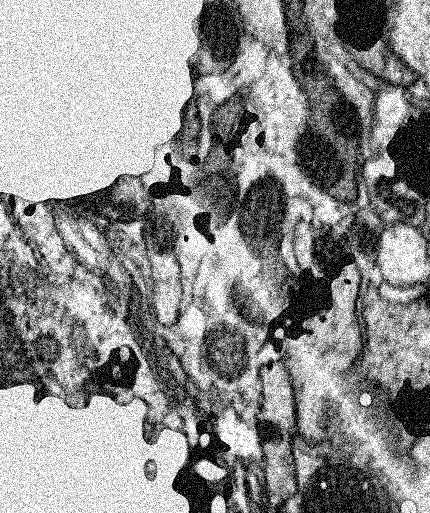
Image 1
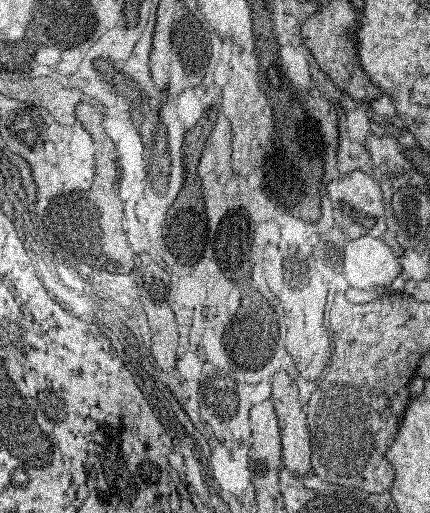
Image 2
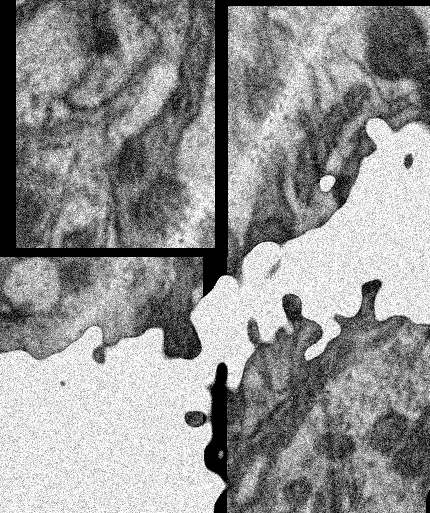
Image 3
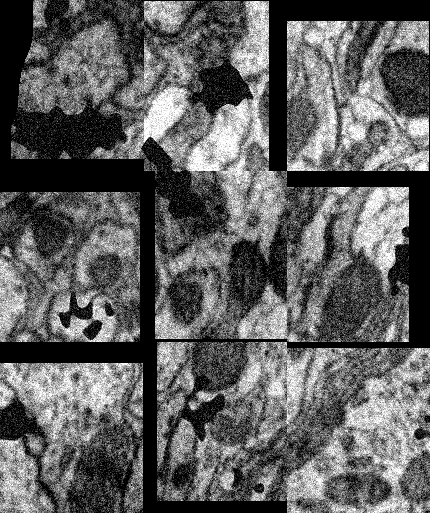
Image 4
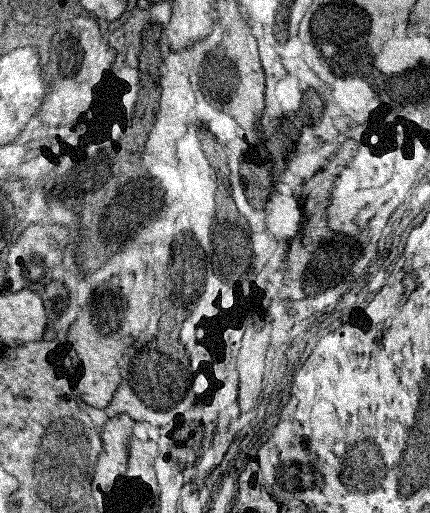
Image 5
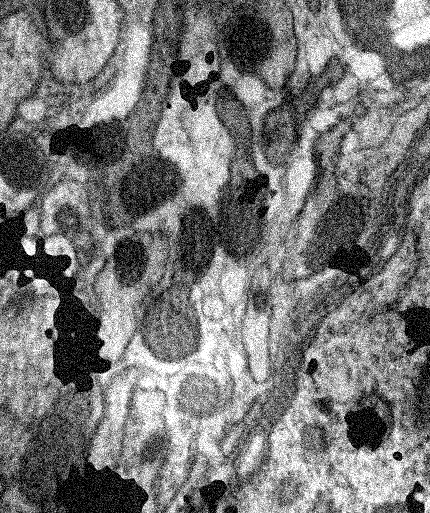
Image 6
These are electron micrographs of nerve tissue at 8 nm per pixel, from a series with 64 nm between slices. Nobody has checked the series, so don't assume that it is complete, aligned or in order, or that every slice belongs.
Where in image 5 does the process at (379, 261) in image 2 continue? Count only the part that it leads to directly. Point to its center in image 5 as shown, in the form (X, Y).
(9, 321)

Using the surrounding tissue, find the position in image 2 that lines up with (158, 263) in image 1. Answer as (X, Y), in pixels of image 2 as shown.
(153, 313)

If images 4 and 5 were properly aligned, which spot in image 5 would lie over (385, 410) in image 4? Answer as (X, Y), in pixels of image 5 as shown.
(331, 383)

